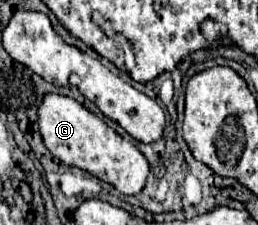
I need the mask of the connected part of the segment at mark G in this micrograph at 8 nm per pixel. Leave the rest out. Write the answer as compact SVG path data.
M53 93L45 95L39 107L39 129L45 147L65 165L79 167L95 175L97 179L113 185L125 195L137 195L145 187L149 177L149 163L143 153L75 99Z

